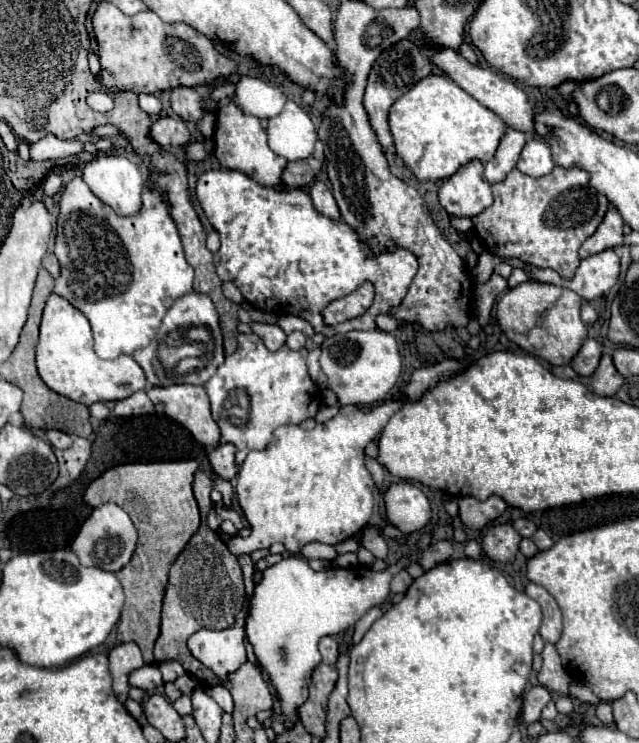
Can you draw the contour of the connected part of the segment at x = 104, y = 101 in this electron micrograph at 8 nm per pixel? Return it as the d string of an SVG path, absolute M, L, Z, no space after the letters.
M95 91L95 93L91 93L91 95L87 97L87 103L91 105L91 109L101 111L101 113L111 111L111 107L113 107L113 99L111 99L107 93L103 93L103 91Z

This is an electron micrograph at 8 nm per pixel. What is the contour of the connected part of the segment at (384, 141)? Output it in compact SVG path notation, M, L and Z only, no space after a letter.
M401 39L399 43L391 45L389 49L385 49L377 57L377 61L373 63L373 69L369 73L363 105L365 105L367 113L369 113L371 127L375 127L375 133L379 135L379 143L383 145L383 149L387 149L391 153L395 153L395 147L393 147L389 123L387 123L387 111L389 111L391 103L395 103L395 99L405 95L415 83L419 83L423 77L427 77L431 73L433 63L431 63L429 55L431 55L431 51L425 45L417 45L411 39Z

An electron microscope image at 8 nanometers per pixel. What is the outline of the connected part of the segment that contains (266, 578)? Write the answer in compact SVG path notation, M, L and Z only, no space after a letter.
M289 555L263 571L263 579L255 585L245 629L251 645L255 647L257 659L263 663L279 691L285 727L293 725L295 711L307 699L311 671L321 663L317 641L325 635L345 631L357 623L367 609L381 605L389 595L391 577L404 569L407 563L407 557L402 557L385 571L373 571L369 567L313 571L303 557Z

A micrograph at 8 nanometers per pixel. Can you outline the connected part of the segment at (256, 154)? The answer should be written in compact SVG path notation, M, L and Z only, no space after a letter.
M229 103L229 105L219 109L217 123L215 123L215 133L213 133L213 145L215 145L213 153L215 153L217 161L221 163L221 167L241 171L263 187L269 187L269 189L281 187L281 183L283 183L281 175L283 175L283 169L287 167L289 161L275 155L269 149L267 133L263 131L259 119L239 111L239 107L235 103Z

